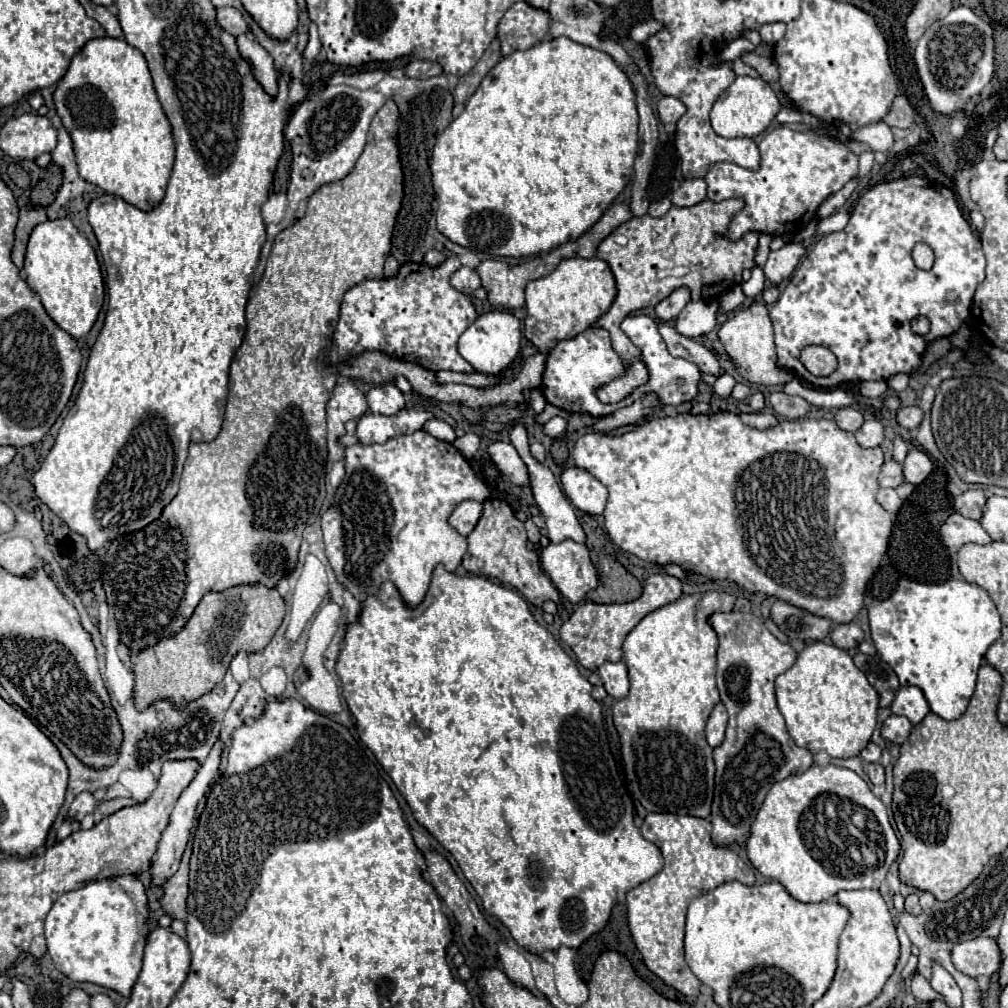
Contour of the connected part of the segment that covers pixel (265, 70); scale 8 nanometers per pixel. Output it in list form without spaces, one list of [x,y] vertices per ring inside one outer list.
[[[239,35],[237,37],[237,45],[239,45],[239,53],[245,61],[249,61],[255,79],[259,81],[259,85],[265,89],[267,95],[275,97],[277,95],[277,81],[279,81],[279,71],[271,59],[271,55],[253,39],[249,39],[247,35]]]

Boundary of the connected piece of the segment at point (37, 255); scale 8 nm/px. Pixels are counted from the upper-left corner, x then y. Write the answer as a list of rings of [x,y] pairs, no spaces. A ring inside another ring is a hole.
[[[67,217],[37,225],[27,243],[23,269],[31,289],[41,295],[49,317],[71,337],[85,337],[101,311],[105,285],[95,249],[77,231],[77,227]]]

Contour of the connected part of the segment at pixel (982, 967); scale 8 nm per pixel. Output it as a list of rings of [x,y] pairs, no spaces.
[[[977,937],[955,945],[951,959],[955,969],[969,977],[991,977],[999,969],[999,947],[995,939]]]

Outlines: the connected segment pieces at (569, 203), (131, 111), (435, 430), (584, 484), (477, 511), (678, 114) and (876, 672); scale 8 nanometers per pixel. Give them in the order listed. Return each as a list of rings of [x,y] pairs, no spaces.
[[[557,37],[551,41],[541,41],[525,51],[515,51],[509,57],[503,57],[489,75],[481,81],[479,89],[471,95],[467,101],[463,113],[455,117],[443,133],[437,137],[437,143],[433,147],[431,155],[431,173],[433,173],[433,191],[435,199],[439,203],[437,207],[437,229],[451,239],[453,243],[497,255],[497,257],[527,257],[543,251],[551,251],[567,241],[573,241],[581,237],[599,217],[605,213],[605,209],[613,203],[613,199],[625,189],[625,185],[631,179],[633,173],[633,161],[639,149],[637,141],[637,105],[636,95],[629,77],[615,65],[615,61],[593,47],[579,45],[567,37]]]
[[[91,39],[73,57],[69,71],[59,81],[53,99],[57,115],[61,117],[65,129],[73,139],[79,175],[87,183],[101,187],[107,195],[123,197],[129,205],[135,205],[143,211],[151,211],[155,205],[161,203],[173,169],[175,141],[171,135],[171,123],[155,95],[147,61],[135,47],[131,47],[125,39]]]
[[[437,419],[437,423],[425,425],[425,431],[431,433],[433,437],[437,437],[437,439],[443,439],[443,441],[449,441],[449,443],[453,443],[455,437],[457,437],[455,431],[453,431],[453,427],[447,425],[445,421],[439,421],[439,419]]]
[[[567,467],[561,475],[561,485],[569,501],[583,513],[603,515],[607,505],[607,489],[587,471],[577,467]]]
[[[463,501],[455,507],[453,515],[449,517],[449,523],[461,535],[469,535],[475,529],[481,513],[483,513],[483,503],[481,501]]]
[[[661,97],[657,103],[657,113],[663,123],[677,123],[685,113],[685,105],[677,97]]]
[[[855,653],[853,661],[863,673],[867,673],[869,683],[877,689],[879,699],[881,699],[879,707],[889,707],[891,701],[895,699],[895,693],[899,691],[899,681],[897,681],[897,675],[893,673],[893,669],[877,655]]]

